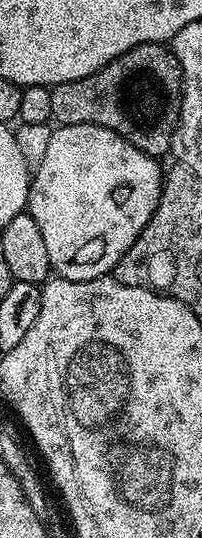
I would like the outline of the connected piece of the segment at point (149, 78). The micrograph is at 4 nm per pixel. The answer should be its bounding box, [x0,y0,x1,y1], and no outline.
[51,43,183,158]

